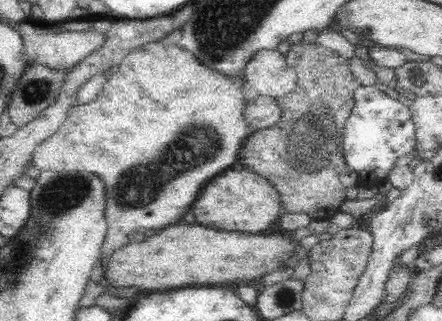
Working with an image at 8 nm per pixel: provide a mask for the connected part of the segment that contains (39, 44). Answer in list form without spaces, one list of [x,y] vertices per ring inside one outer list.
[[[92,16],[86,18],[86,23],[89,24],[89,28],[82,31],[62,31],[54,32],[50,31],[46,26],[34,26],[31,20],[23,21],[20,25],[20,33],[24,37],[25,53],[27,54],[27,60],[29,64],[35,62],[45,62],[54,68],[64,68],[64,66],[74,66],[80,62],[83,58],[90,56],[95,50],[101,48],[106,44],[108,40],[108,34],[100,32],[94,28],[94,22],[100,17]]]

